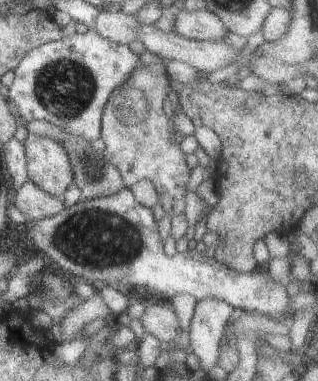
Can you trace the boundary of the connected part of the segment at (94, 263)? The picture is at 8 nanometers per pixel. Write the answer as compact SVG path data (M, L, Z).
M124 186L116 194L78 201L68 208L64 207L54 216L25 223L26 228L23 229L23 234L30 238L32 246L38 252L50 257L50 260L63 270L66 278L73 281L81 279L94 285L108 285L113 289L118 284L123 284L128 288L144 286L149 294L162 294L165 300L183 293L194 296L196 301L204 298L216 298L242 312L258 313L275 321L289 318L286 316L286 304L288 304L290 296L286 292L286 286L272 282L266 276L266 271L254 270L239 273L218 263L213 257L208 257L203 252L199 253L194 248L172 256L164 254L162 251L163 239L158 236L158 228L151 210L138 204L130 190Z

